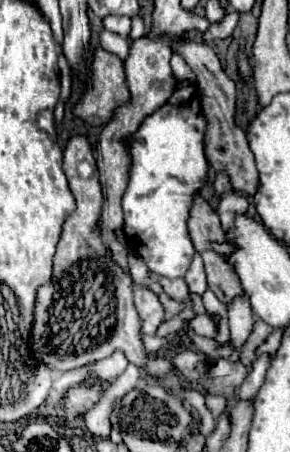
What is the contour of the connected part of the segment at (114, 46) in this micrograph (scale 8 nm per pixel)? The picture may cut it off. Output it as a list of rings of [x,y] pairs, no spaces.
[[[104,30],[104,32],[100,34],[100,44],[102,44],[102,48],[104,48],[104,50],[108,50],[108,52],[112,52],[112,54],[120,56],[122,60],[126,60],[128,50],[130,50],[128,42],[126,42],[122,36],[112,34],[112,32],[108,32],[108,30]]]

